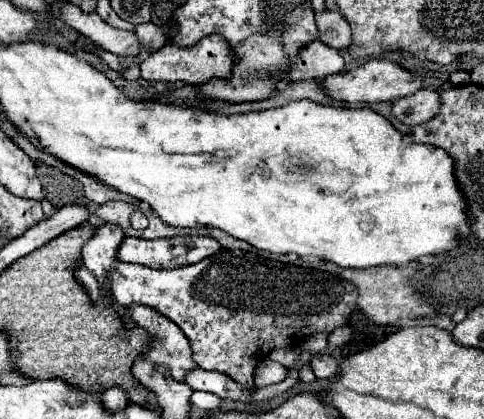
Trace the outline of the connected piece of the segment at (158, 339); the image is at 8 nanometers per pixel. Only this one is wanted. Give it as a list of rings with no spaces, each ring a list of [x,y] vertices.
[[[132,304],[126,310],[132,322],[146,328],[152,336],[150,348],[144,352],[144,358],[156,364],[166,364],[172,372],[172,378],[178,382],[184,382],[184,376],[190,370],[194,370],[196,364],[192,360],[190,342],[182,334],[182,330],[172,320],[156,312],[154,308]]]

